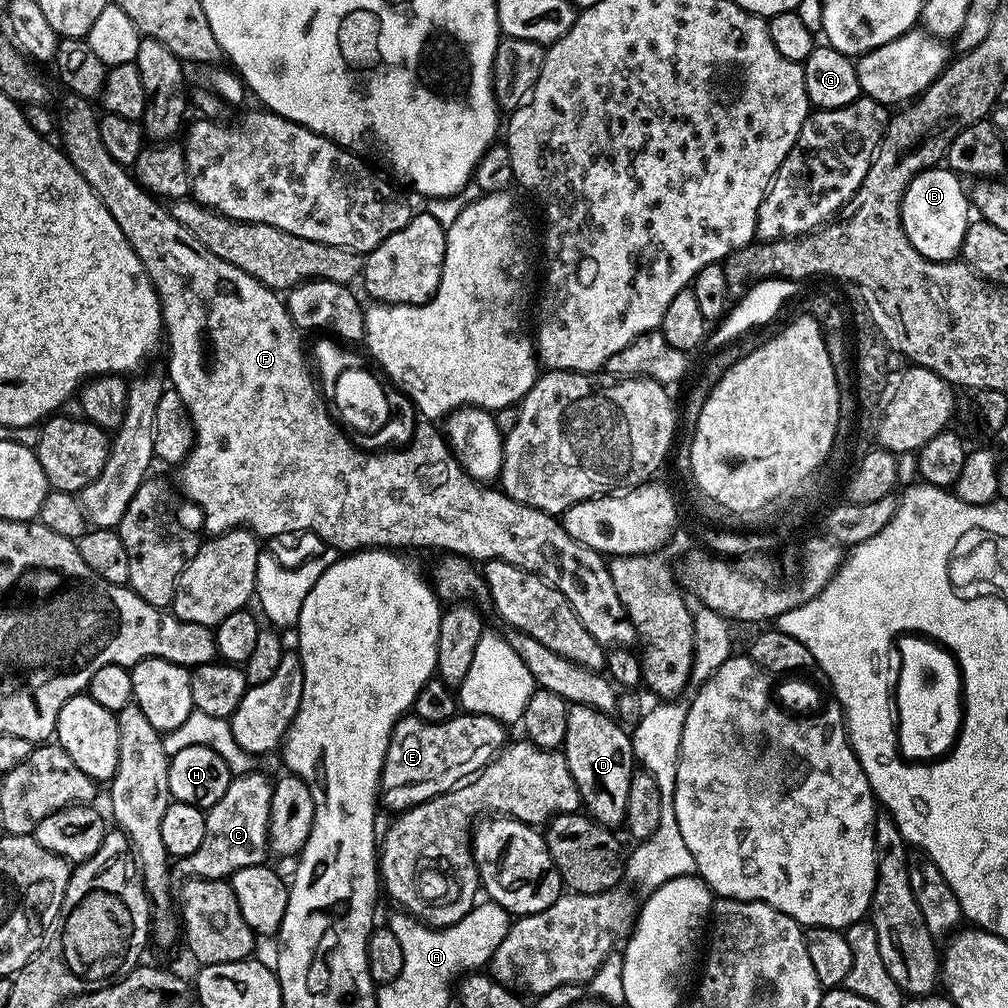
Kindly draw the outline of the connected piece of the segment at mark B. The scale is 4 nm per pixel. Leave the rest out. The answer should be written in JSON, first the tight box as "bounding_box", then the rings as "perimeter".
{"bounding_box":[900,166,970,262],"perimeter":[[[937,166],[935,168],[927,168],[925,172],[919,172],[912,179],[910,186],[906,186],[904,197],[900,203],[900,221],[904,227],[906,238],[910,238],[910,246],[914,246],[914,250],[918,250],[918,254],[922,254],[931,260],[943,260],[952,262],[960,256],[960,247],[964,241],[964,235],[970,223],[970,196],[963,188],[961,177],[957,176],[951,168],[947,166]]]}

